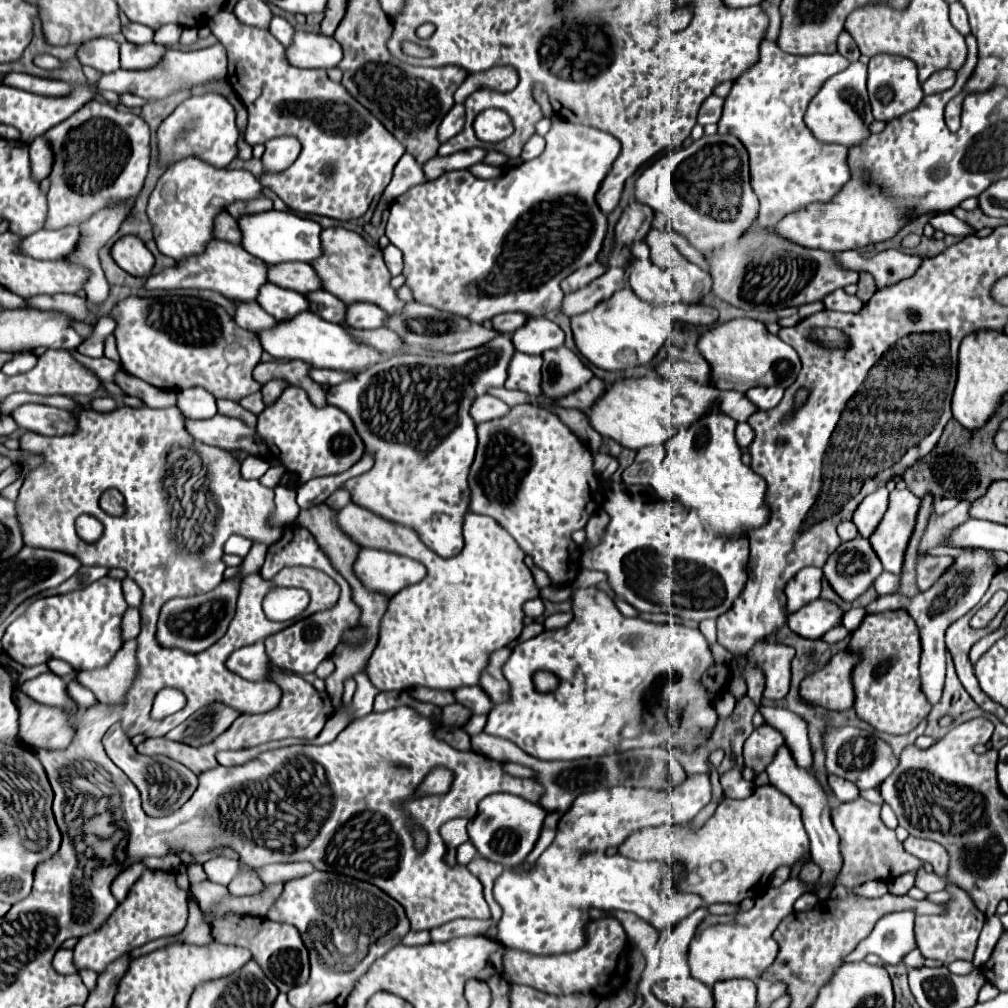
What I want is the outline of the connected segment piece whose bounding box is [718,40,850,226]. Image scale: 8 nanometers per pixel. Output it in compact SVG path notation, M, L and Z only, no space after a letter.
M768 40L760 44L758 60L734 80L724 102L718 132L730 132L746 146L750 154L752 190L760 200L758 226L772 226L772 218L784 218L808 204L830 202L850 180L848 148L818 142L802 120L810 98L850 62L840 58L840 54L792 56Z

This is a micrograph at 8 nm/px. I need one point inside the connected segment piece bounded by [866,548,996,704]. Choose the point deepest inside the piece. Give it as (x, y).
(961, 588)

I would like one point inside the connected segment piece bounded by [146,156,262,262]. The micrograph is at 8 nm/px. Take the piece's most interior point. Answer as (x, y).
(191, 193)

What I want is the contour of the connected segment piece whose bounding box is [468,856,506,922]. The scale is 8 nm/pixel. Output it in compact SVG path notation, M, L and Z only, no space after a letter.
M474 858L470 864L468 864L468 870L472 870L472 874L482 882L484 886L484 898L490 906L490 912L492 912L492 920L498 922L500 920L500 914L502 914L502 908L496 904L494 896L492 896L492 886L494 886L494 880L506 870L506 866L500 866L498 862L490 862L486 858Z

